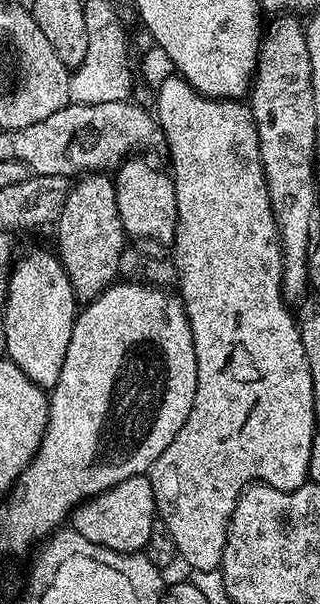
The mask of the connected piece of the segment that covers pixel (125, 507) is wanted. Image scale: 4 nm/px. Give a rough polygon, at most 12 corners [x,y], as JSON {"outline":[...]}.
{"outline":[[138,474],[75,507],[69,526],[138,554],[156,519]]}

